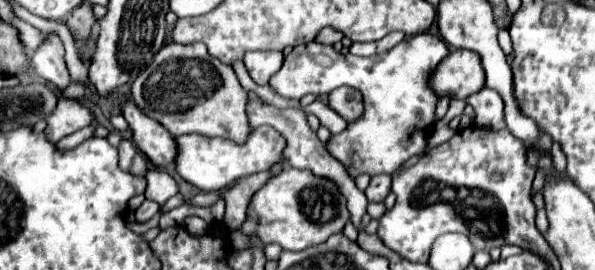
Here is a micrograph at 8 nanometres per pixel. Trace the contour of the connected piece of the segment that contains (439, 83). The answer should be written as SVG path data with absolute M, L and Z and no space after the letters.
M454 50L444 58L444 62L440 62L430 82L438 96L450 96L450 98L464 100L484 88L484 70L480 70L480 58L476 58L476 54L472 54L470 50Z

